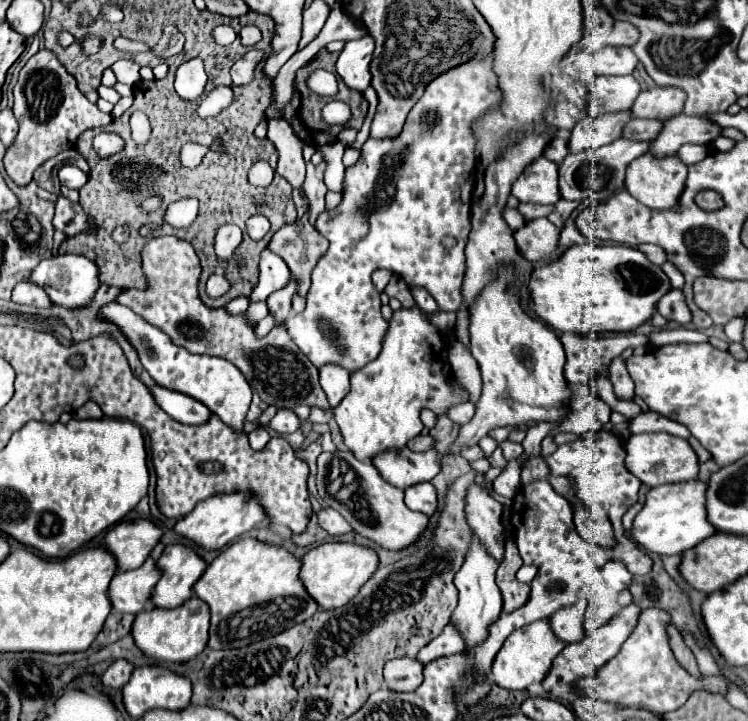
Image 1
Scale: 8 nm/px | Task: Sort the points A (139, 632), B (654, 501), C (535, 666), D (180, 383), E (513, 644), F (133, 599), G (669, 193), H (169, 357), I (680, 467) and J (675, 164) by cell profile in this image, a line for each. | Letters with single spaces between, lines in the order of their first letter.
A
B
C E
D H
F
G J
I

